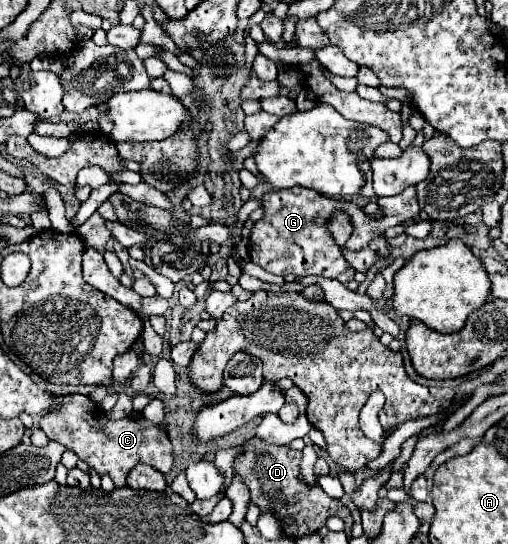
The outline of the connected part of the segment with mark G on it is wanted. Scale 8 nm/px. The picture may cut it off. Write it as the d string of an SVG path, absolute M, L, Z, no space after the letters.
M415 186L405 188L397 196L389 198L379 198L377 202L389 202L389 206L383 206L385 216L381 220L369 220L369 216L353 202L347 200L329 200L323 198L321 194L307 190L307 188L289 188L289 190L279 190L279 192L269 192L263 198L263 210L265 216L255 222L249 238L249 256L251 262L259 264L263 270L277 274L277 276L293 276L295 280L301 280L303 276L323 276L323 278L333 278L339 282L349 282L355 276L355 270L345 262L341 248L333 240L331 232L327 230L329 218L333 212L345 212L351 218L353 232L351 238L347 240L349 250L361 250L367 246L375 236L379 236L383 230L401 224L403 220L413 218L419 214L419 204L417 204L417 190Z

